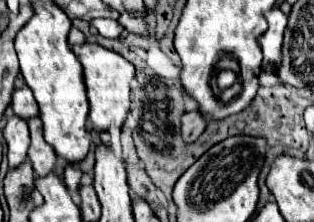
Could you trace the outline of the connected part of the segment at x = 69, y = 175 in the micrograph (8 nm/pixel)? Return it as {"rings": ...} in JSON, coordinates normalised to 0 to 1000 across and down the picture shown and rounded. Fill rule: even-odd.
{"rings":[[[210,739],[210,766],[204,766],[204,820],[223,856],[248,856],[255,838],[255,802],[261,802],[261,775],[248,766],[242,739]]]}

